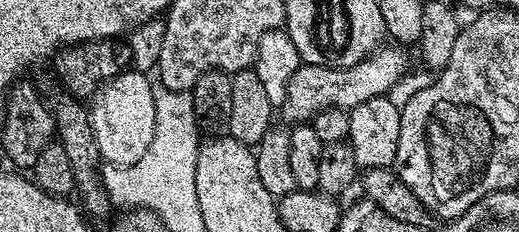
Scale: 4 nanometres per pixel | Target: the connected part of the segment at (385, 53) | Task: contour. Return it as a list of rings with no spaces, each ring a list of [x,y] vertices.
[[[380,46],[373,55],[348,68],[300,63],[297,74],[289,80],[287,101],[281,105],[282,111],[287,111],[291,122],[307,122],[327,108],[350,110],[361,102],[369,102],[369,98],[388,95],[392,91],[390,88],[407,72],[407,56],[402,47],[387,47]]]

